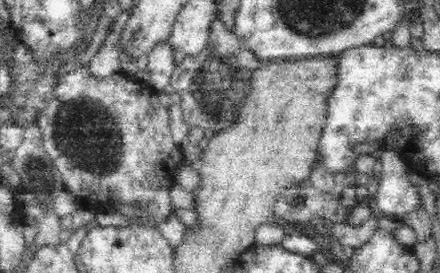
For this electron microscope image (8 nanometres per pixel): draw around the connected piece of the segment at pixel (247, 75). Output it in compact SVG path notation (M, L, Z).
M213 42L197 55L185 55L174 67L170 84L180 95L179 107L183 124L188 128L201 127L208 136L215 135L238 122L238 113L254 91L254 71L241 63L238 51L219 53Z

